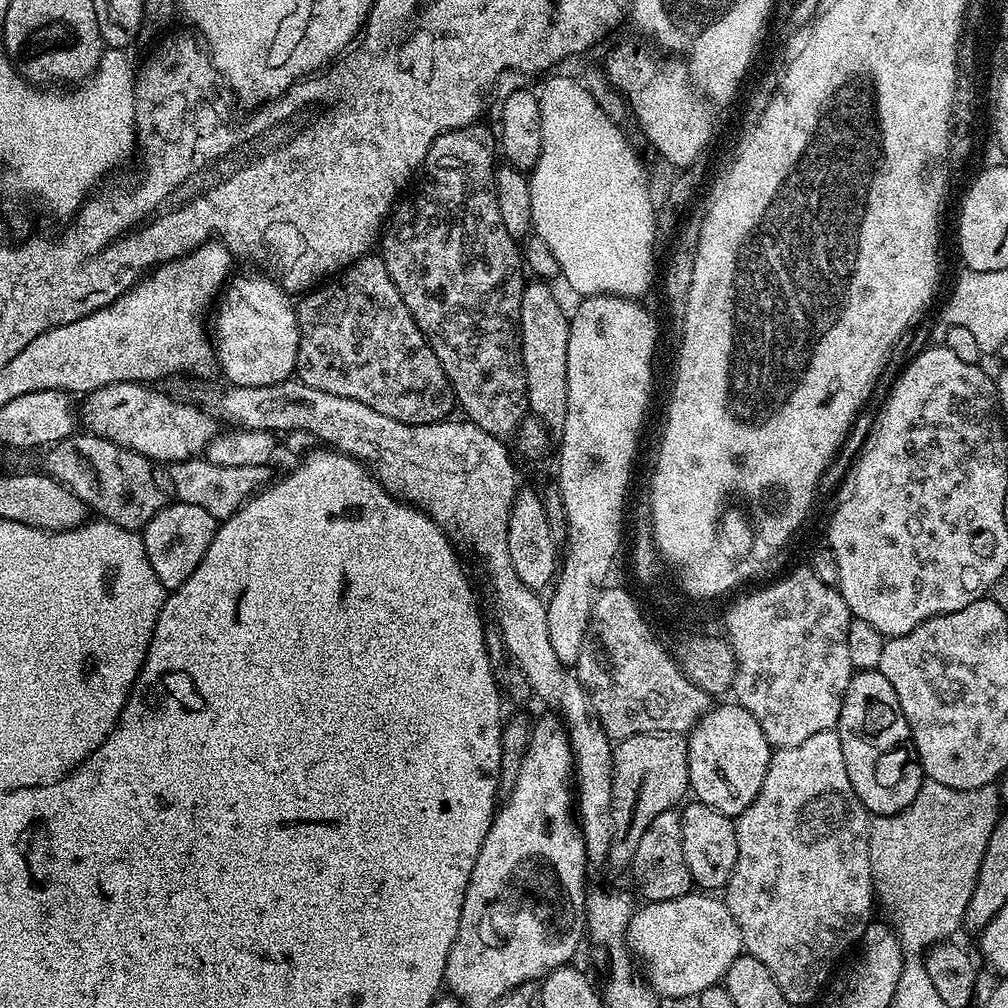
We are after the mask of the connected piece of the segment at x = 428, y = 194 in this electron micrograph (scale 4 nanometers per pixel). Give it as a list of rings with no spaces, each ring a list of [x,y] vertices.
[[[484,122],[467,124],[458,130],[443,132],[438,138],[434,138],[424,163],[420,166],[418,179],[415,181],[415,184],[417,183],[416,189],[414,189],[414,184],[411,191],[393,207],[386,221],[386,227],[382,232],[382,244],[384,240],[382,259],[394,286],[398,286],[398,294],[402,294],[402,302],[406,302],[406,310],[410,310],[414,322],[427,336],[428,345],[434,350],[438,362],[442,362],[442,370],[446,370],[446,378],[452,384],[452,393],[456,396],[457,405],[461,409],[464,407],[463,415],[471,424],[478,425],[479,428],[486,430],[492,436],[508,438],[520,431],[520,424],[530,412],[528,383],[526,382],[524,363],[520,353],[520,303],[526,283],[526,277],[524,277],[524,272],[526,276],[526,265],[522,259],[521,245],[506,230],[506,222],[502,222],[502,214],[498,214],[498,202],[496,201],[498,191],[496,187],[497,167],[498,136],[493,129],[491,132],[484,125]]]

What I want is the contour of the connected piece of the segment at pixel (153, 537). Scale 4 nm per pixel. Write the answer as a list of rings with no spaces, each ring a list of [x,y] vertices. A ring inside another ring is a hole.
[[[169,502],[165,504],[154,518],[142,530],[144,545],[146,546],[146,558],[150,558],[150,566],[154,566],[154,574],[158,574],[158,582],[166,590],[174,590],[198,570],[198,562],[210,550],[210,542],[214,538],[218,527],[217,520],[202,506],[193,504],[182,504],[179,502]]]

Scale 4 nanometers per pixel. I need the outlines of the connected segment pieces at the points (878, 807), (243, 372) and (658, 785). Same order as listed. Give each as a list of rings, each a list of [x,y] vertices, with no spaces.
[[[879,670],[853,671],[834,730],[842,742],[842,758],[846,758],[854,794],[869,814],[892,816],[914,800],[922,783],[922,769],[912,747],[910,726],[898,706],[898,694]]]
[[[233,275],[218,300],[214,347],[219,371],[224,371],[224,380],[240,386],[270,386],[289,379],[296,371],[296,355],[300,341],[300,327],[296,321],[296,304],[293,297],[285,292],[271,276]]]
[[[651,732],[619,741],[612,750],[612,837],[607,867],[627,869],[634,858],[634,850],[638,850],[642,834],[646,834],[646,826],[650,826],[658,814],[673,811],[689,792],[688,742],[683,735]]]

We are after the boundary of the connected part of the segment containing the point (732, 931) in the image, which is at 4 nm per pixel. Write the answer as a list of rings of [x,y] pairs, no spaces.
[[[689,890],[685,896],[654,900],[633,911],[626,943],[657,997],[694,998],[702,990],[721,983],[726,970],[730,970],[730,962],[741,956],[738,926],[723,899],[712,896],[715,895]]]

